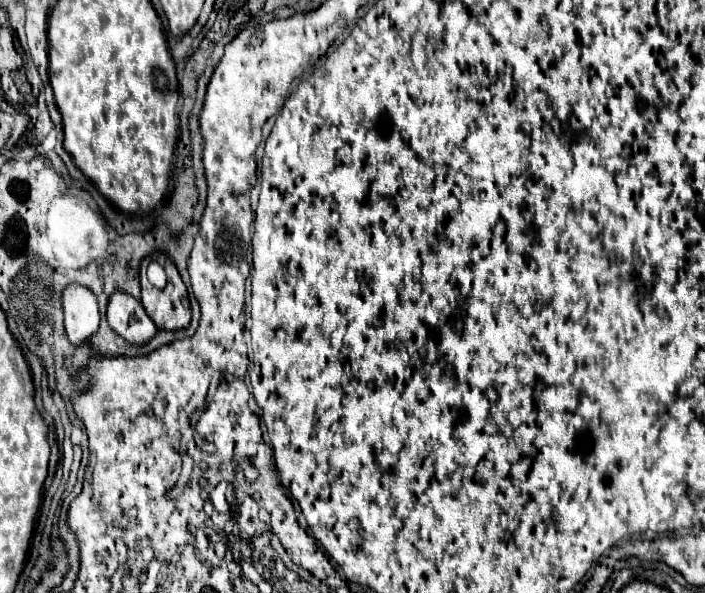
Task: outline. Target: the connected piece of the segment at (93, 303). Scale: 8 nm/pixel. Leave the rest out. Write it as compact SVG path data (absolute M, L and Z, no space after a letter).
M69 284L63 294L65 330L71 344L85 342L99 328L99 310L95 294L79 284Z

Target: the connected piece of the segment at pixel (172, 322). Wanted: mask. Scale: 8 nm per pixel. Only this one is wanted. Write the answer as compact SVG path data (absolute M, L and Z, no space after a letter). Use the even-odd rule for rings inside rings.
M153 252L141 262L141 304L147 310L149 318L157 324L157 328L165 330L181 330L189 326L191 320L191 310L189 310L189 298L187 298L187 288L177 272L175 262L161 254ZM149 262L157 262L165 268L167 272L167 286L165 290L155 288L147 280L147 266Z

